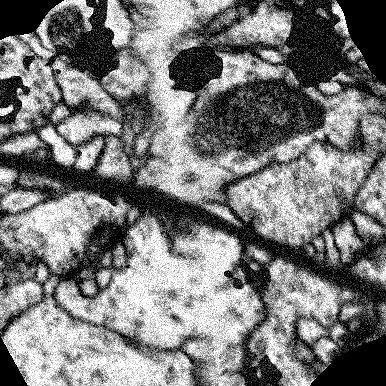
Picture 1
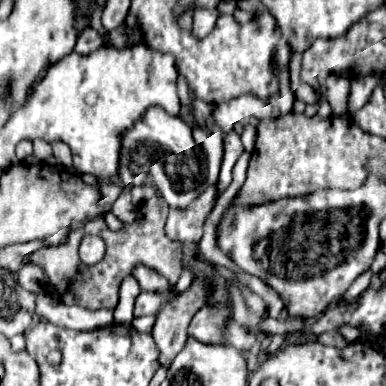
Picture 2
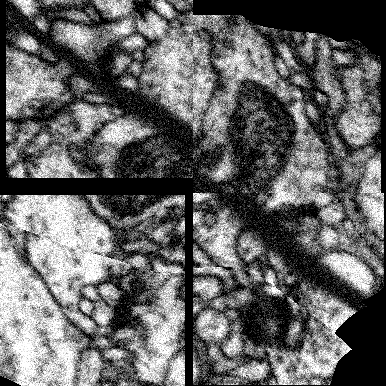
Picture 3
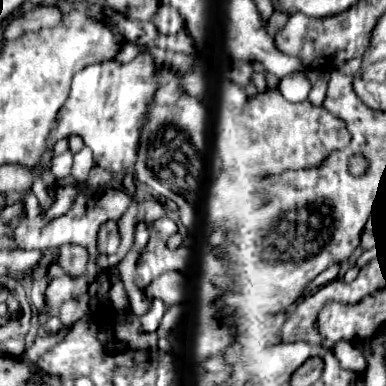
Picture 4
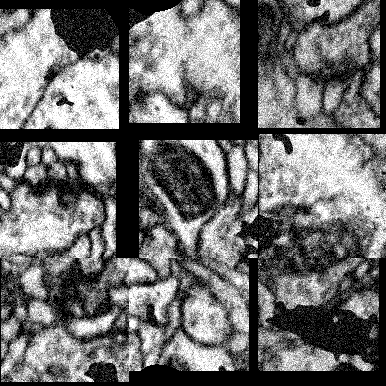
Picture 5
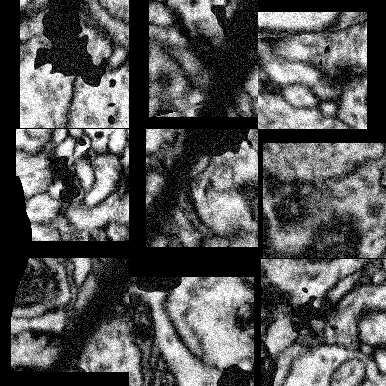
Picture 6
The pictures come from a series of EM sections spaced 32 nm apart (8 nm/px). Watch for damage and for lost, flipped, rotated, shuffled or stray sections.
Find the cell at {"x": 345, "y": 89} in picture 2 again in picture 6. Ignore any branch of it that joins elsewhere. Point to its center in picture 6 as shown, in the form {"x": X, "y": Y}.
{"x": 299, "y": 95}

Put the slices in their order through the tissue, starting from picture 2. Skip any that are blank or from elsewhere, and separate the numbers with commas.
2, 1, 5, 3, 4, 6

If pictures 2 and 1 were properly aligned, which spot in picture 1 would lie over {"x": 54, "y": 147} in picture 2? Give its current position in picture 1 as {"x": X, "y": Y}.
{"x": 115, "y": 268}

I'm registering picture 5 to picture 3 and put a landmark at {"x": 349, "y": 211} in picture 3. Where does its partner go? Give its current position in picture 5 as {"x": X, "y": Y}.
{"x": 270, "y": 354}

